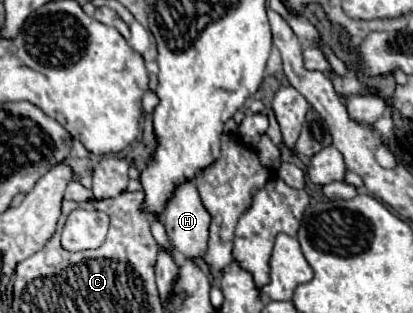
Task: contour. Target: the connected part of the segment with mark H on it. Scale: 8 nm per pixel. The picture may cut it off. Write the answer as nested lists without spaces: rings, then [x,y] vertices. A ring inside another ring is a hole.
[[[184,182],[164,210],[164,222],[172,246],[188,260],[202,258],[208,242],[210,214],[202,206],[196,186]]]

